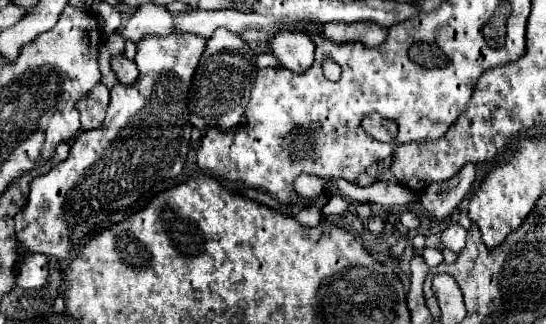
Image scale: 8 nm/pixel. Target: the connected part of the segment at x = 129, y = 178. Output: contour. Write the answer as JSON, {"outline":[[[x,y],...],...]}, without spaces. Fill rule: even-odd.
{"outline":[[[170,33],[166,37],[144,37],[136,43],[137,53],[134,62],[139,75],[134,85],[124,87],[122,83],[110,89],[110,103],[106,109],[106,119],[98,129],[82,131],[76,135],[74,145],[70,147],[68,159],[54,165],[46,175],[32,179],[30,195],[22,211],[16,213],[16,239],[20,239],[20,251],[42,253],[50,259],[68,259],[72,249],[82,243],[88,243],[92,235],[110,225],[114,207],[134,207],[138,201],[146,199],[154,183],[174,179],[180,175],[186,155],[190,151],[190,111],[188,111],[188,91],[192,75],[198,67],[200,55],[204,53],[206,39],[200,35],[180,35]]]}

